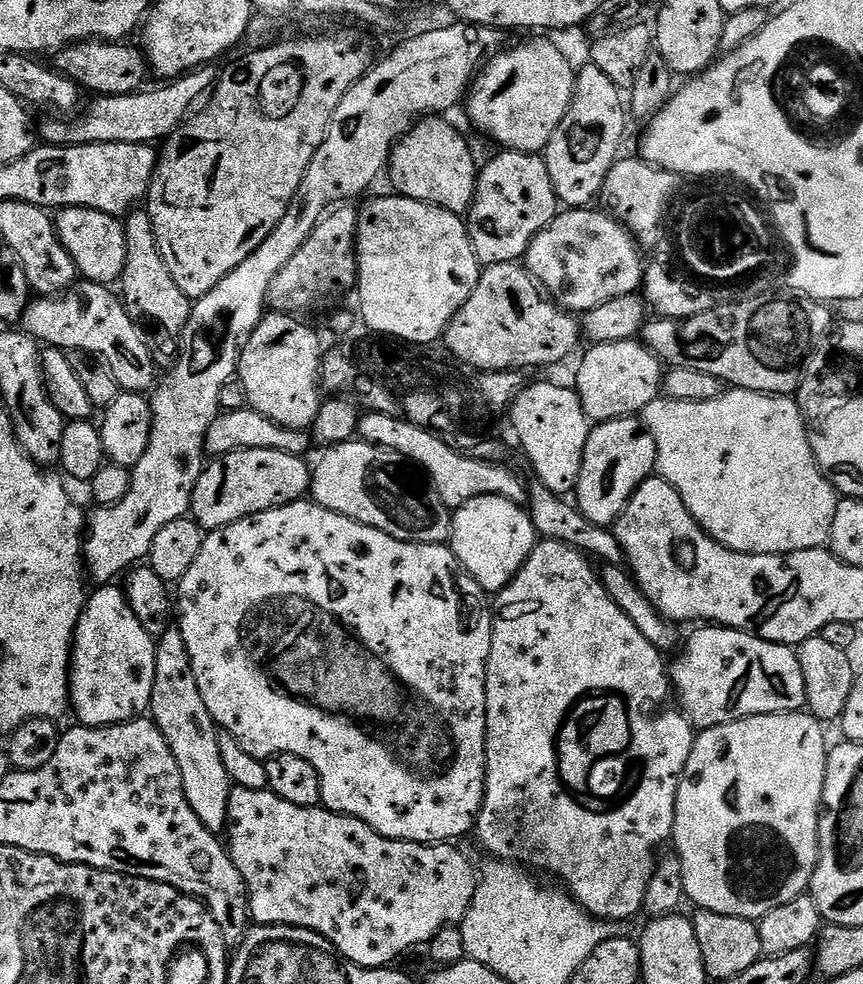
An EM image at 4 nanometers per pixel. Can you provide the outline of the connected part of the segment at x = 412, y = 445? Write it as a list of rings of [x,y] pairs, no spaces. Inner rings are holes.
[[[377,412],[361,415],[358,432],[368,443],[402,454],[417,468],[423,470],[432,481],[432,485],[440,491],[442,502],[447,508],[458,509],[464,503],[482,495],[498,495],[517,502],[525,499],[526,484],[524,488],[523,482],[510,469],[503,468],[503,463],[465,456],[464,453],[451,448],[436,433],[419,428],[418,425],[411,424],[408,419],[401,418],[399,415],[387,416]],[[523,496],[524,499],[522,499]]]

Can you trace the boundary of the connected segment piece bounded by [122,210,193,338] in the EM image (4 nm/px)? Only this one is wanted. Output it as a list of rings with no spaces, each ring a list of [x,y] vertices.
[[[133,210],[128,213],[123,226],[126,234],[126,266],[122,277],[125,308],[137,321],[149,320],[162,331],[169,332],[173,338],[179,337],[192,316],[193,301],[186,294],[182,294],[182,290],[178,290],[178,282],[174,282],[169,268],[166,267],[158,246],[158,238],[154,234],[154,222],[147,211]]]

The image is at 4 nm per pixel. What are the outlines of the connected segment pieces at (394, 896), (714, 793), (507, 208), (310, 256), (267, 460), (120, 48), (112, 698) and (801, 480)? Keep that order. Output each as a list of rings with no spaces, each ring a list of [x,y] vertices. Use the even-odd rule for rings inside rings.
[[[233,787],[228,807],[228,827],[226,829],[226,847],[228,857],[238,866],[238,874],[248,887],[248,911],[256,924],[289,924],[295,928],[309,928],[322,934],[331,942],[333,949],[345,960],[354,962],[363,968],[386,968],[397,963],[403,952],[411,948],[426,946],[438,934],[440,928],[450,928],[459,925],[460,921],[470,910],[472,899],[476,893],[478,872],[472,864],[451,843],[443,844],[415,844],[409,840],[391,840],[379,836],[366,822],[356,820],[353,816],[339,816],[336,812],[329,812],[323,806],[303,808],[294,806],[294,802],[286,802],[286,798],[278,798],[271,790],[259,792]]]
[[[801,710],[799,712],[779,712],[773,716],[751,716],[745,720],[735,720],[717,728],[703,729],[695,737],[692,753],[686,762],[678,786],[676,821],[672,831],[672,840],[674,841],[674,851],[682,862],[685,897],[689,901],[693,900],[697,904],[695,906],[697,909],[759,921],[760,917],[770,914],[770,910],[778,910],[778,906],[786,906],[786,902],[805,895],[809,891],[812,875],[818,866],[820,814],[824,802],[822,790],[824,789],[826,762],[830,751],[830,744],[824,741],[824,728],[825,725],[815,716]]]
[[[500,150],[497,153],[485,168],[483,165],[479,169],[476,193],[466,213],[468,237],[474,246],[474,254],[484,266],[523,261],[527,257],[528,247],[533,238],[558,215],[556,191],[550,182],[550,174],[546,170],[543,155],[511,150]]]
[[[340,206],[329,211],[319,226],[306,238],[302,250],[286,262],[280,276],[268,291],[269,309],[280,314],[304,314],[307,308],[320,308],[340,300],[358,284],[356,267],[356,226],[358,212],[352,206]]]
[[[238,450],[215,457],[194,486],[191,519],[205,530],[225,528],[242,518],[305,499],[312,486],[308,462],[298,456],[282,454],[282,450]]]
[[[86,40],[70,44],[55,53],[54,67],[87,93],[96,96],[125,96],[141,91],[144,79],[150,76],[149,63],[139,47],[131,48],[128,42],[109,42],[107,40]]]
[[[100,586],[96,593],[89,595],[84,602],[84,609],[80,621],[76,623],[76,639],[72,642],[72,663],[70,665],[70,708],[81,725],[90,728],[104,728],[107,724],[125,724],[128,720],[143,717],[152,706],[152,691],[154,690],[154,654],[156,653],[156,640],[146,630],[142,630],[142,622],[134,618],[134,610],[130,610],[130,602],[120,586]]]
[[[741,388],[721,391],[718,398],[710,398],[710,402],[678,402],[667,398],[657,398],[646,406],[642,413],[644,429],[654,438],[656,447],[656,472],[659,479],[670,485],[682,498],[686,510],[698,522],[698,526],[713,540],[717,540],[724,548],[746,554],[762,554],[763,556],[788,556],[798,550],[823,548],[829,543],[834,514],[838,503],[838,493],[832,483],[822,474],[818,462],[812,453],[812,441],[808,435],[808,426],[800,412],[799,403],[792,396],[770,396],[766,392],[751,392]]]

